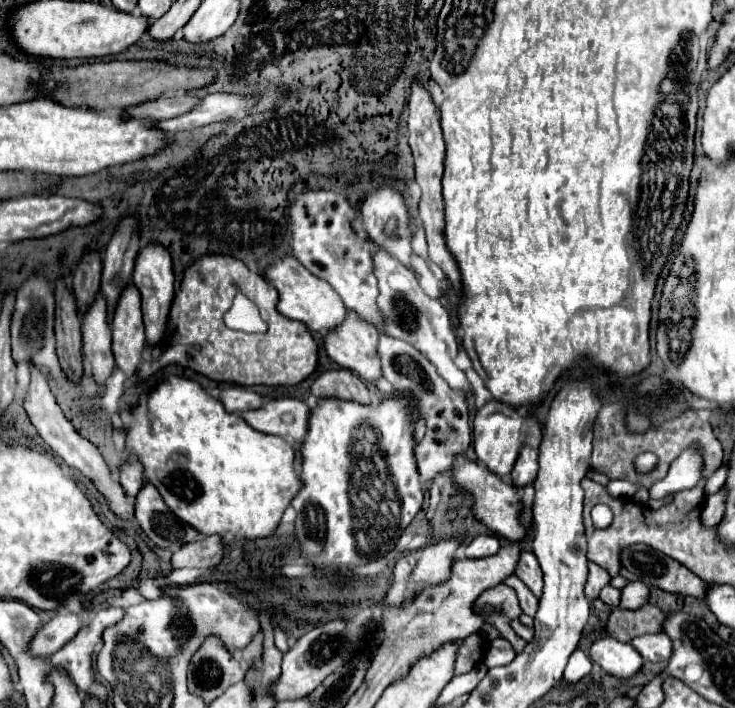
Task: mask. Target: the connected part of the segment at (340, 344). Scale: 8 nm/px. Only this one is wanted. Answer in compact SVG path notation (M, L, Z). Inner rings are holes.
M347 309L343 323L323 337L323 347L339 367L355 371L363 381L373 383L381 375L377 331L351 309Z

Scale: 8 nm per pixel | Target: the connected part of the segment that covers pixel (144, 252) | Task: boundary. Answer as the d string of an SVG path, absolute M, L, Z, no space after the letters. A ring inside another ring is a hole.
M151 243L139 251L139 255L135 259L135 269L133 269L133 283L139 287L141 297L143 297L145 333L147 333L149 343L153 345L165 333L165 321L167 321L167 313L171 309L171 301L173 301L173 293L175 293L175 287L173 287L175 277L173 277L173 269L171 269L171 255L163 245Z

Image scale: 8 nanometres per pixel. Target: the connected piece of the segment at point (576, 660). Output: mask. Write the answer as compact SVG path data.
M575 649L573 655L569 657L569 663L567 663L567 667L565 667L563 679L575 683L575 681L583 679L583 677L589 675L589 673L591 673L591 661L589 661L589 657L587 657L581 649Z

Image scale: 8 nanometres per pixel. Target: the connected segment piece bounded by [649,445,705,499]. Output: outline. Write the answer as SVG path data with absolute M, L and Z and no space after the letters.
M697 445L685 449L671 463L667 477L663 481L655 481L649 487L651 499L663 499L665 495L673 495L677 491L695 487L699 483L699 479L701 479L703 469L705 469L705 465L703 465L703 453L701 453L701 449Z

